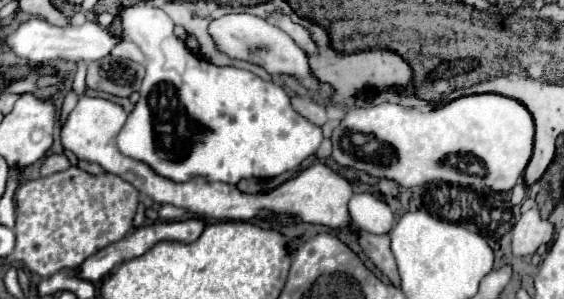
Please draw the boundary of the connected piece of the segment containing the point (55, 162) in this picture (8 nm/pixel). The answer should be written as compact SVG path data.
M51 154L43 160L43 166L41 166L41 176L49 176L49 174L55 174L55 172L61 172L61 170L67 170L71 164L67 160L65 154Z

